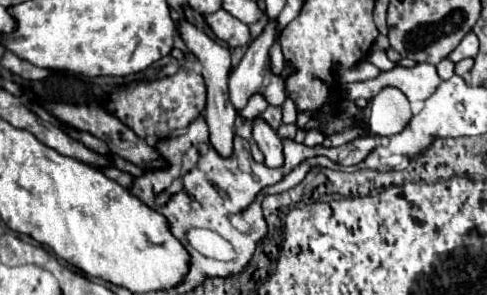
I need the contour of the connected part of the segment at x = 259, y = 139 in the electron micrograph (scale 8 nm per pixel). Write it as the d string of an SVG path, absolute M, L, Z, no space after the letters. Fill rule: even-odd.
M264 118L252 120L252 140L262 150L264 158L266 158L266 162L264 162L266 166L280 166L280 162L284 162L284 154L282 154L282 146L280 146L282 140L268 126L268 122Z

